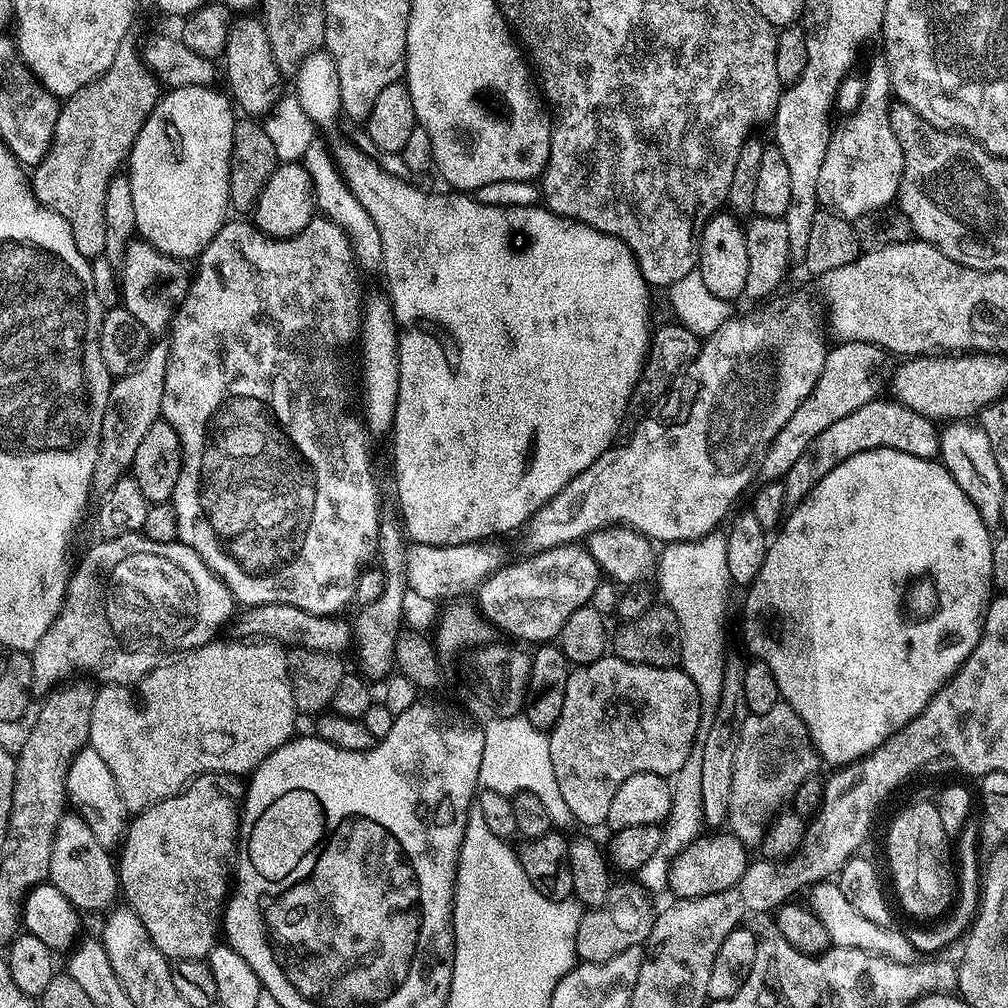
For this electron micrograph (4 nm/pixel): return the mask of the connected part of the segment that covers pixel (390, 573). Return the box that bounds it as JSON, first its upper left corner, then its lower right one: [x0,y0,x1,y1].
[354,507,408,677]

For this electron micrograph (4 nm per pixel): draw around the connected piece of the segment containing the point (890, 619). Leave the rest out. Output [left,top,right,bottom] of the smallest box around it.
[744,448,994,766]

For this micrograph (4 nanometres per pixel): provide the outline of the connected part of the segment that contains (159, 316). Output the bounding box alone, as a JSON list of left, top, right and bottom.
[120,238,190,338]

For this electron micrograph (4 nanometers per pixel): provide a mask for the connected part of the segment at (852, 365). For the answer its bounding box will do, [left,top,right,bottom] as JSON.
[760,340,886,481]

